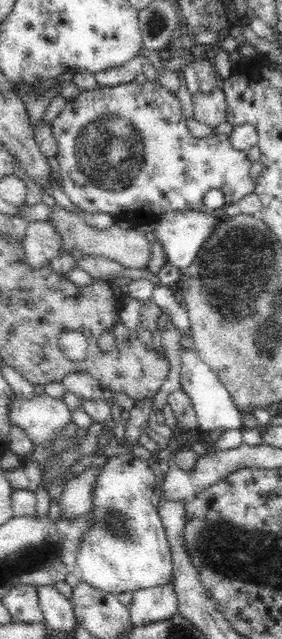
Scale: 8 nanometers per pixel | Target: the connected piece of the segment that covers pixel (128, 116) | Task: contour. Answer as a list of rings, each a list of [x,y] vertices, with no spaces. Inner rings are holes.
[[[134,80],[120,83],[118,86],[96,86],[93,90],[79,90],[76,96],[65,104],[62,112],[53,119],[51,125],[52,133],[54,133],[58,145],[57,160],[59,161],[59,172],[61,173],[60,187],[75,205],[93,213],[110,214],[116,219],[129,220],[133,215],[145,214],[149,218],[149,223],[158,218],[160,214],[168,213],[170,210],[200,211],[204,214],[216,215],[216,217],[221,218],[225,216],[226,207],[242,200],[247,194],[255,192],[256,180],[250,175],[252,162],[248,158],[247,152],[233,147],[229,135],[226,134],[214,133],[207,137],[194,137],[186,125],[187,118],[182,113],[182,104],[176,93],[176,90],[167,90],[159,80],[144,84],[136,83]],[[212,188],[217,188],[224,193],[225,203],[221,209],[210,209],[204,204],[204,194],[208,190],[212,190]]]

